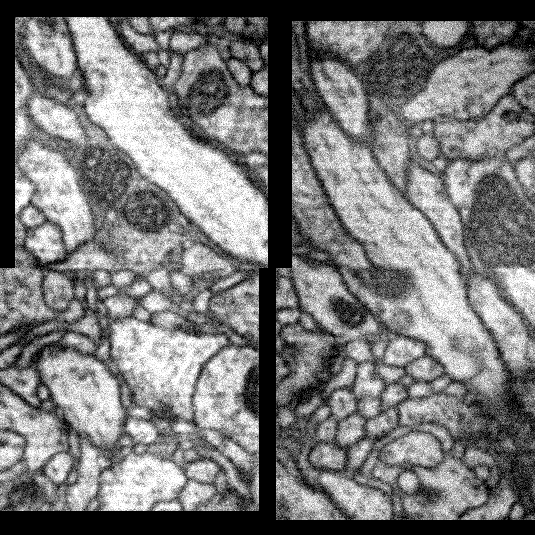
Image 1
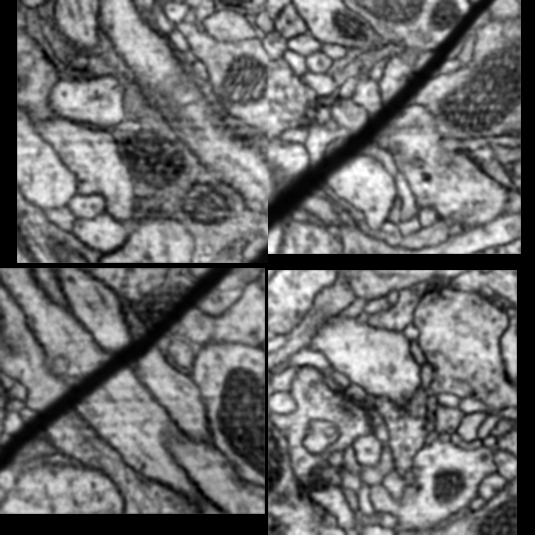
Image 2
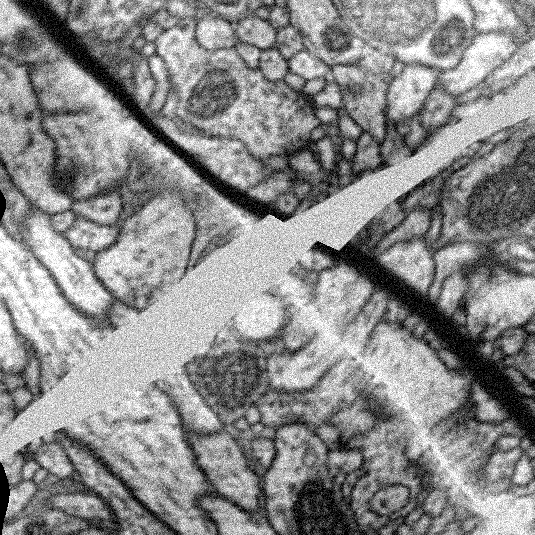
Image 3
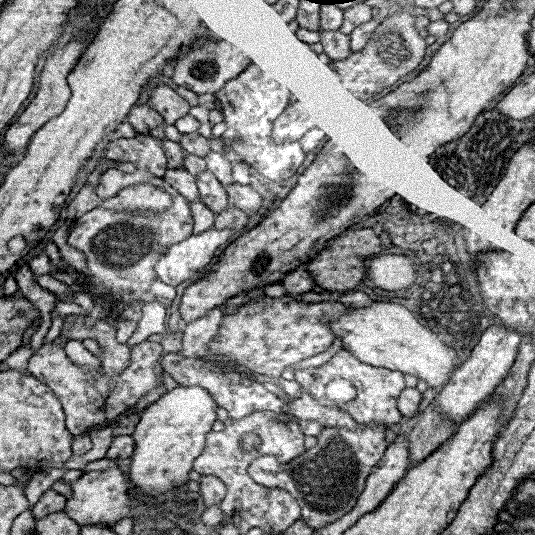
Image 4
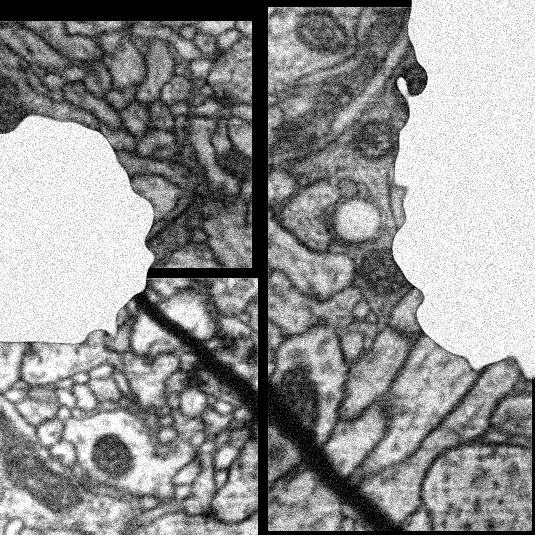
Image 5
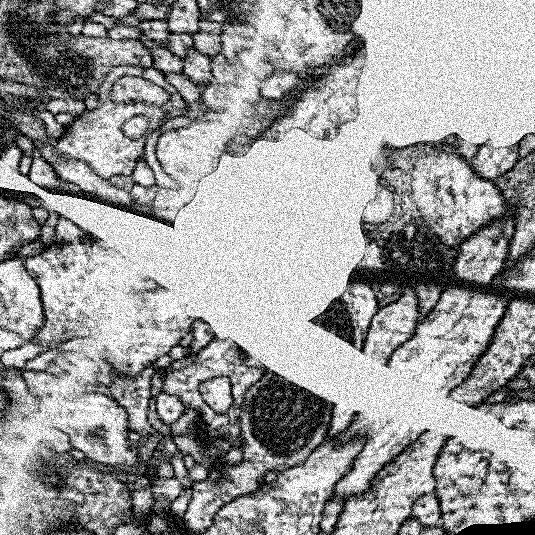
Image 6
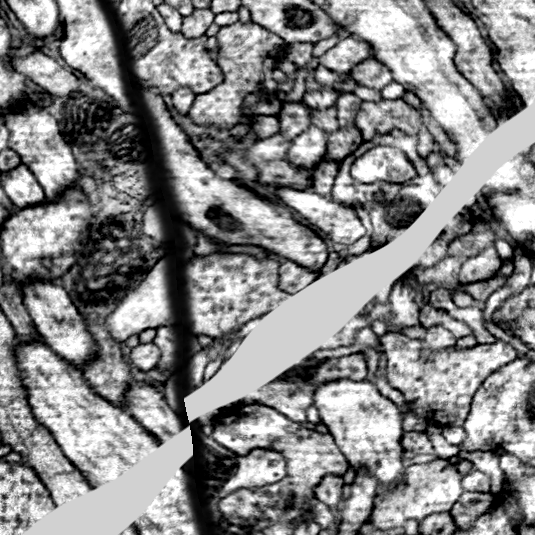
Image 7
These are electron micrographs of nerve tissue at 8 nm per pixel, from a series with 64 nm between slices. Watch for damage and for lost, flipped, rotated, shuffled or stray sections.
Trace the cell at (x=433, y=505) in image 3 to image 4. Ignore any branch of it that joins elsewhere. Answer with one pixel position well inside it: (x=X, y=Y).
(x=212, y=491)

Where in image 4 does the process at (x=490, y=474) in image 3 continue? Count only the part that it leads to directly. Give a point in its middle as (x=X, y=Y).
(x=122, y=448)

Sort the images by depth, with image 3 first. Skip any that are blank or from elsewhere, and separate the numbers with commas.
3, 5, 2, 6, 1, 7, 4

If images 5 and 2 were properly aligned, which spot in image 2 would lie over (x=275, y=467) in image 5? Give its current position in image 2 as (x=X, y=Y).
(x=300, y=534)

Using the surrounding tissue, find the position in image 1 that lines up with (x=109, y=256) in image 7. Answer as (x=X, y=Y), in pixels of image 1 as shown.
(x=398, y=52)

